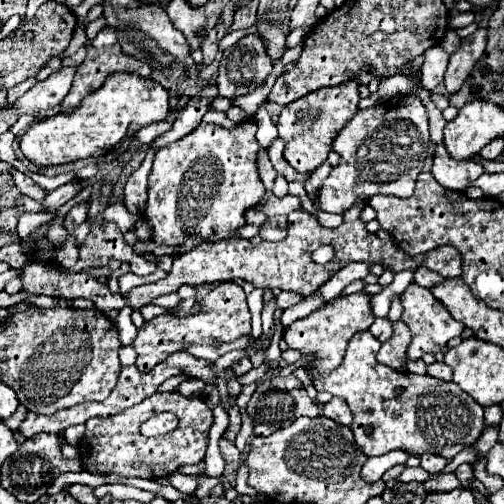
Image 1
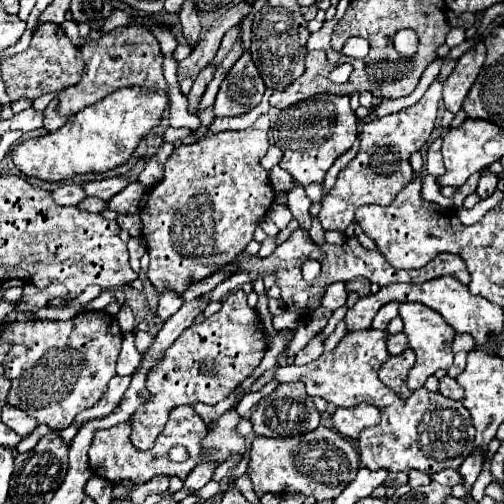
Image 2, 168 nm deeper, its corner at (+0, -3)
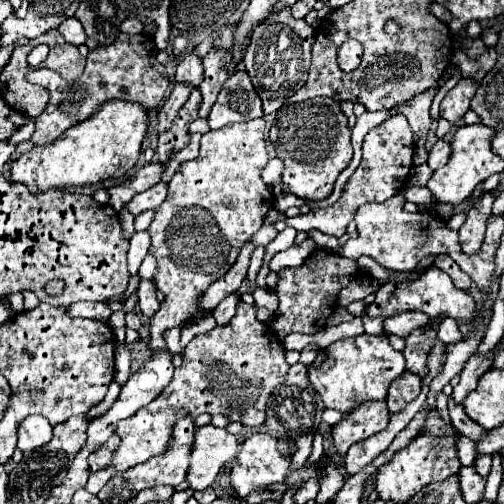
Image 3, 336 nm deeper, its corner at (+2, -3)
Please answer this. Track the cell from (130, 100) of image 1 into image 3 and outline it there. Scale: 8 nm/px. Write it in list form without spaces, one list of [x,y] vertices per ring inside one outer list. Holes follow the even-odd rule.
[[[107,101],[95,117],[67,129],[63,137],[55,139],[51,145],[35,147],[29,153],[23,153],[11,165],[11,181],[23,183],[33,195],[39,195],[49,189],[65,189],[65,187],[83,187],[95,185],[105,179],[123,177],[129,169],[135,167],[141,141],[147,131],[147,111],[139,109],[139,105],[131,105],[125,101]]]

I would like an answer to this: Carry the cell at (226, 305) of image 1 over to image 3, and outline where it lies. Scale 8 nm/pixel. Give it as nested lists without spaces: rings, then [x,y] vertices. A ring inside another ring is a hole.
[[[239,303],[237,315],[231,319],[229,325],[225,325],[223,329],[215,327],[209,333],[191,339],[183,357],[183,365],[175,369],[173,381],[167,385],[167,389],[163,389],[163,393],[155,401],[151,401],[147,407],[141,407],[129,419],[117,423],[115,435],[119,435],[121,443],[111,463],[103,471],[95,471],[89,475],[85,489],[91,493],[99,493],[99,489],[117,473],[145,463],[155,455],[163,455],[173,437],[175,423],[185,415],[197,419],[201,413],[219,413],[225,415],[229,421],[239,421],[247,427],[263,425],[267,399],[273,389],[281,385],[287,375],[287,369],[289,365],[285,361],[285,349],[279,337],[275,337],[275,331],[255,319],[253,305]]]

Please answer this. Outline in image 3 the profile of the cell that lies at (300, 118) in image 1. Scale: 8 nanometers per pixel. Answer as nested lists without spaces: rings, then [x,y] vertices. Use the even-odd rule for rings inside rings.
[[[315,97],[305,103],[285,105],[277,111],[269,135],[277,157],[285,163],[285,189],[301,199],[327,199],[333,191],[339,173],[349,165],[353,157],[347,117],[341,113],[339,103],[329,97]]]

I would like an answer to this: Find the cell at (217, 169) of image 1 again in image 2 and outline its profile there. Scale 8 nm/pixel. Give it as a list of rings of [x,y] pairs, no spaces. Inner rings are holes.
[[[261,115],[245,131],[221,131],[203,137],[191,145],[179,145],[173,149],[169,159],[163,165],[163,179],[149,191],[149,199],[141,211],[143,239],[147,249],[151,245],[151,261],[147,269],[149,281],[163,291],[165,287],[173,289],[177,295],[183,295],[191,281],[203,279],[225,267],[239,253],[245,251],[253,239],[253,231],[261,215],[265,215],[275,199],[275,191],[269,183],[269,173],[261,165],[269,141],[269,115]]]

